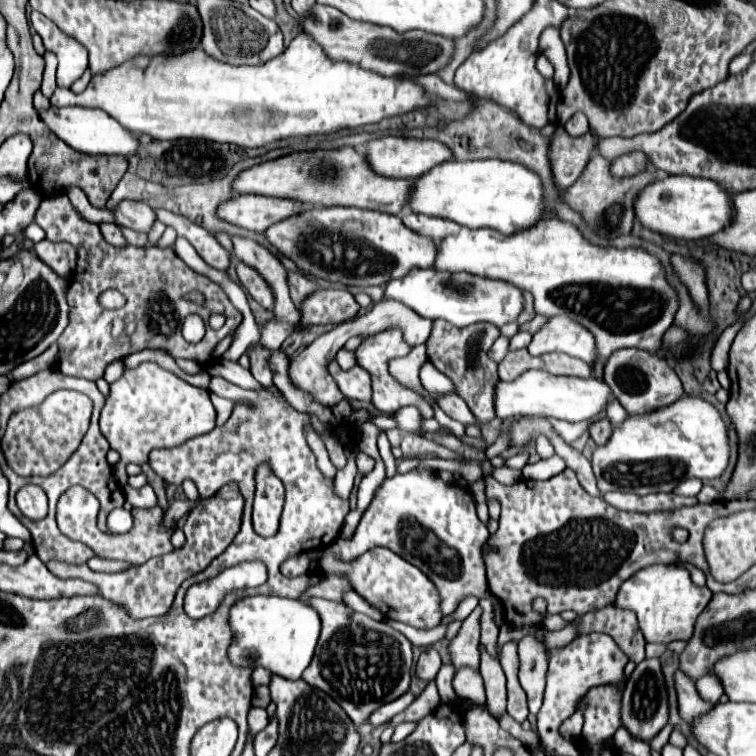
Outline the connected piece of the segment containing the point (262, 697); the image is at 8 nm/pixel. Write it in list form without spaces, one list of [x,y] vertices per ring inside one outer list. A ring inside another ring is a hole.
[[[256,687],[252,705],[258,705],[258,707],[268,707],[268,703],[270,703],[270,689],[268,689],[268,687]]]

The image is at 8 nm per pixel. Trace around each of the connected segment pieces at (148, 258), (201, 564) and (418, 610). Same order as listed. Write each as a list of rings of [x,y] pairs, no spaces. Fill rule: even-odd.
[[[58,193],[52,197],[44,197],[36,215],[34,215],[34,223],[38,223],[44,231],[46,231],[46,239],[58,243],[58,241],[68,241],[70,245],[74,245],[76,249],[76,271],[74,277],[70,279],[70,291],[68,291],[68,305],[70,305],[70,323],[64,329],[62,337],[58,339],[58,347],[62,353],[60,359],[60,369],[62,365],[70,365],[72,375],[75,377],[83,377],[96,381],[104,375],[106,365],[110,365],[112,361],[118,361],[120,357],[126,357],[130,353],[136,351],[144,351],[144,349],[154,349],[154,351],[164,351],[166,355],[170,355],[172,359],[208,359],[208,353],[212,351],[212,343],[216,343],[214,339],[222,341],[230,331],[234,331],[240,323],[242,323],[242,313],[230,303],[228,295],[224,293],[224,289],[210,281],[206,275],[200,275],[196,271],[192,271],[172,249],[160,249],[160,247],[114,247],[110,243],[104,241],[100,229],[96,223],[86,221],[72,205],[70,199],[66,197],[66,193]],[[106,289],[118,289],[122,291],[122,295],[126,297],[126,305],[122,309],[104,309],[98,299]],[[188,291],[200,291],[206,297],[206,305],[200,307],[196,303],[190,303],[186,299]],[[212,309],[216,313],[224,313],[226,315],[226,323],[222,329],[214,331],[206,325],[206,335],[200,343],[188,343],[182,337],[182,323],[188,315],[196,313],[200,315],[206,323],[208,317],[212,313]]]
[[[230,483],[218,489],[214,497],[204,499],[198,503],[190,513],[184,523],[184,533],[186,533],[186,545],[182,549],[176,549],[174,553],[168,553],[164,557],[156,557],[146,561],[144,565],[130,567],[120,573],[94,573],[88,569],[88,565],[70,565],[70,563],[60,563],[60,561],[48,561],[46,567],[50,573],[54,573],[60,579],[68,577],[80,577],[84,581],[96,583],[102,591],[102,597],[112,601],[114,605],[122,607],[130,617],[134,619],[144,619],[144,617],[158,617],[164,615],[174,601],[174,593],[180,587],[180,583],[202,569],[208,567],[208,563],[218,557],[236,537],[238,529],[241,527],[241,517],[244,509],[243,496],[238,491],[238,485]]]
[[[374,547],[352,561],[342,561],[338,555],[326,549],[318,561],[324,573],[344,577],[360,597],[378,607],[387,619],[402,621],[418,629],[432,629],[440,625],[444,617],[440,611],[440,593],[436,585],[418,567],[392,553],[390,549]]]

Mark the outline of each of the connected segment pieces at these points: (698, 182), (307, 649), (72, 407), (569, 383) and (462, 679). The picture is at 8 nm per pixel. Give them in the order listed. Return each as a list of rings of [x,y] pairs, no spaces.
[[[670,175],[648,185],[636,199],[636,219],[662,235],[670,235],[676,239],[706,239],[714,233],[726,229],[734,217],[732,205],[734,193],[730,193],[718,181],[710,181],[704,177],[690,175]]]
[[[264,595],[240,599],[230,609],[230,627],[234,631],[234,639],[228,655],[234,665],[260,665],[270,669],[274,675],[292,681],[300,679],[310,665],[322,629],[314,607],[304,605],[298,599]]]
[[[67,390],[49,395],[42,405],[22,409],[8,421],[2,449],[8,465],[18,475],[48,475],[54,473],[80,445],[90,424],[92,403],[78,392]]]
[[[526,371],[522,377],[506,383],[500,381],[496,385],[496,415],[500,419],[520,417],[520,415],[534,415],[534,417],[554,417],[564,419],[570,423],[578,421],[594,421],[612,401],[610,387],[606,381],[596,377],[556,377],[546,371]]]
[[[460,667],[454,673],[452,685],[454,685],[454,691],[456,691],[458,699],[466,701],[466,707],[468,709],[482,709],[482,707],[486,707],[484,679],[482,679],[480,669]]]

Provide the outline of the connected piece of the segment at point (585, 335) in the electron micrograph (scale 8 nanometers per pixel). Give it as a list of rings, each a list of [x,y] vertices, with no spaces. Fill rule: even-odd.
[[[562,315],[548,319],[548,323],[532,337],[528,351],[532,355],[566,353],[586,361],[590,367],[594,367],[598,361],[594,335],[586,327]]]

